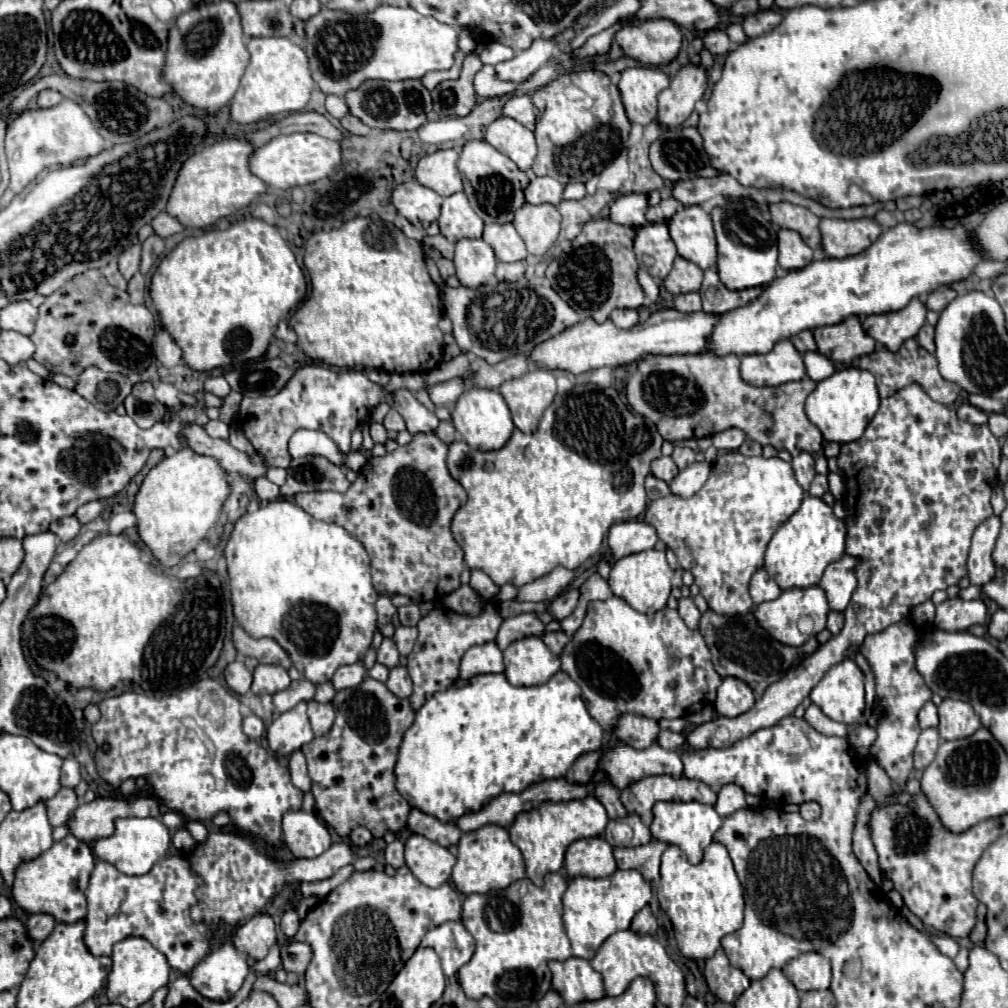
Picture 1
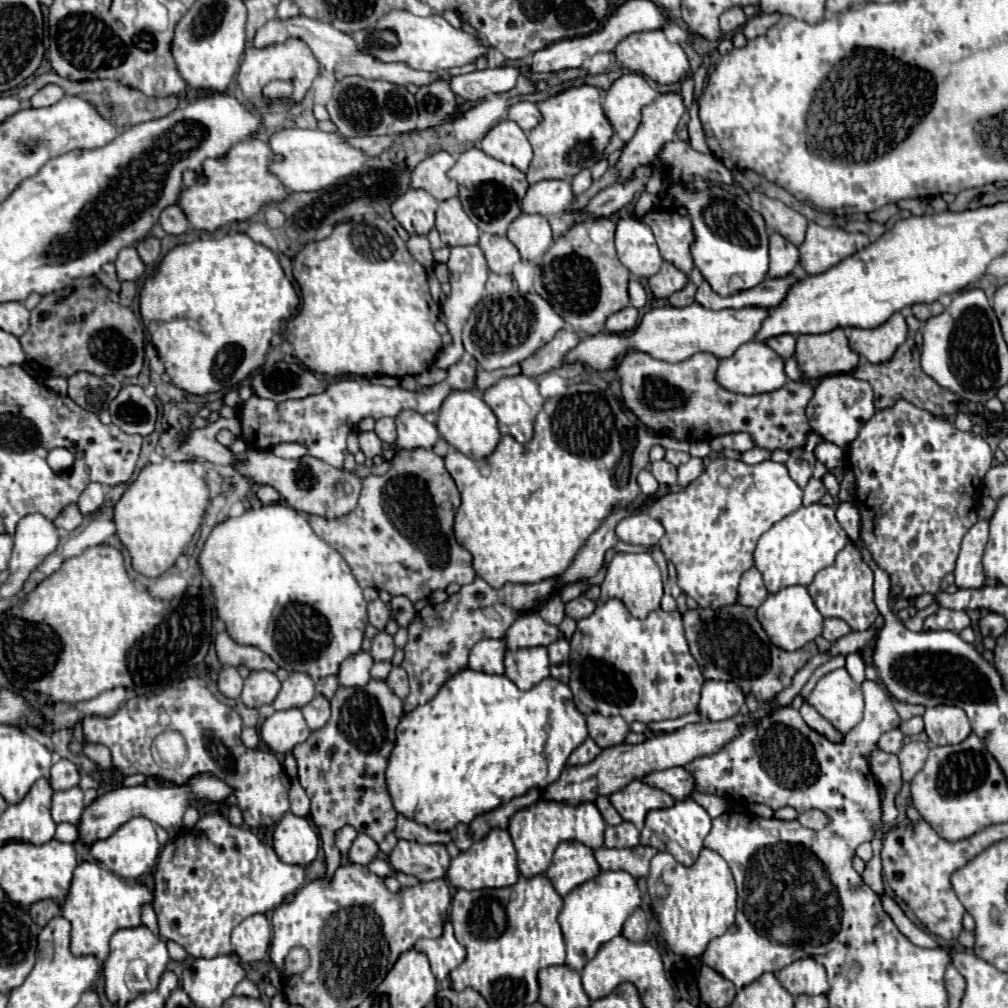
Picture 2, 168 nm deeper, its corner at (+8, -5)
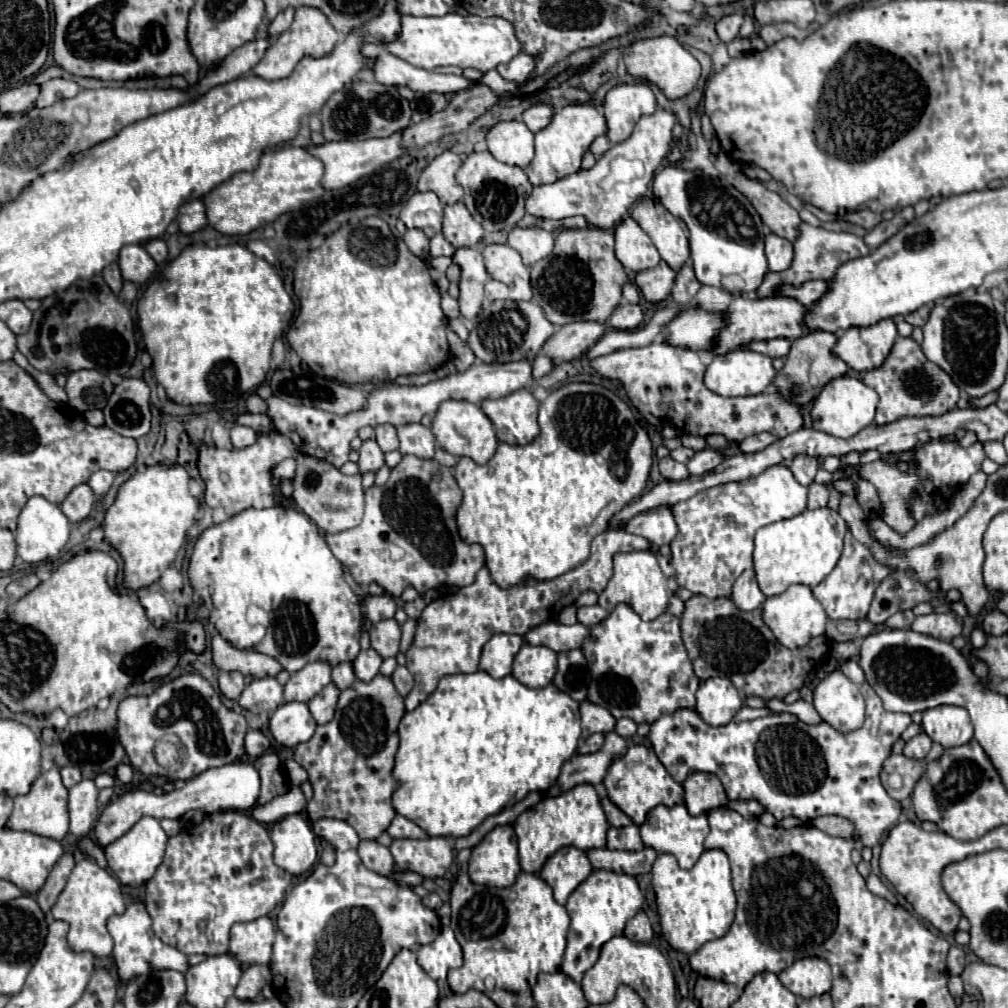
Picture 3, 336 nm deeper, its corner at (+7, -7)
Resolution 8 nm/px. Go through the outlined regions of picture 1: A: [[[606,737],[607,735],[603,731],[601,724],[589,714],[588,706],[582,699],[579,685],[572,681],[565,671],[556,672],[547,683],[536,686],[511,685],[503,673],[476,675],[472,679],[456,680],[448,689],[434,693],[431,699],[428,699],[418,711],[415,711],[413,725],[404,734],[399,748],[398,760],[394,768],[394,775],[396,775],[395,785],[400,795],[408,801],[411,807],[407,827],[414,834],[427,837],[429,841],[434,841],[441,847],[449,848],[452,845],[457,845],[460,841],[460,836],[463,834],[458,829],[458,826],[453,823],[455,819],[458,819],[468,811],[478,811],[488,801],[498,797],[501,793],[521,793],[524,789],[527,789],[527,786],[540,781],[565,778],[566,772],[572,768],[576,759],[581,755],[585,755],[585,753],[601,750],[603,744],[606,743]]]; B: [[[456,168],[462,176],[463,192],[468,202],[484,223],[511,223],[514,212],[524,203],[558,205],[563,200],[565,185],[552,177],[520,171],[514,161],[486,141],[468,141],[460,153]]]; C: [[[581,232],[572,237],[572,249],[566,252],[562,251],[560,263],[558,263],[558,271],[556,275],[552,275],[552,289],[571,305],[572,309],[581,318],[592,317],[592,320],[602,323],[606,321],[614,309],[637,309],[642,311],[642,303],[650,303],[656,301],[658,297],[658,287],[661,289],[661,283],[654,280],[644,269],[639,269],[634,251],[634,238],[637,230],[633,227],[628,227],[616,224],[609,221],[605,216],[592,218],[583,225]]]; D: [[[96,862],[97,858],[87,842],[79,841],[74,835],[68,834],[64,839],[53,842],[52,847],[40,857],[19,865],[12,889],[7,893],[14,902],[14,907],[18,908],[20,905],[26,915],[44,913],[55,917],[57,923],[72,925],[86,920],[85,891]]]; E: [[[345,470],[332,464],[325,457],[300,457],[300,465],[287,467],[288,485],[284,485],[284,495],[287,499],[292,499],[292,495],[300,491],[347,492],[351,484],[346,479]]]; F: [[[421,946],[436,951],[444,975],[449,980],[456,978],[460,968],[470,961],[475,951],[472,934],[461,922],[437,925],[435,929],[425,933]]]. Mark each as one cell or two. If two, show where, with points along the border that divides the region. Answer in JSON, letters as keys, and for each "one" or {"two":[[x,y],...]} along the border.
{"A":{"two":[[411,808],[415,807],[431,816],[435,816],[439,820],[452,822]]},"B":{"two":[[530,175],[523,190],[526,202]]},"C":{"two":[[639,269],[636,272],[636,277],[646,301]]},"D":"one","E":"one","F":"one"}

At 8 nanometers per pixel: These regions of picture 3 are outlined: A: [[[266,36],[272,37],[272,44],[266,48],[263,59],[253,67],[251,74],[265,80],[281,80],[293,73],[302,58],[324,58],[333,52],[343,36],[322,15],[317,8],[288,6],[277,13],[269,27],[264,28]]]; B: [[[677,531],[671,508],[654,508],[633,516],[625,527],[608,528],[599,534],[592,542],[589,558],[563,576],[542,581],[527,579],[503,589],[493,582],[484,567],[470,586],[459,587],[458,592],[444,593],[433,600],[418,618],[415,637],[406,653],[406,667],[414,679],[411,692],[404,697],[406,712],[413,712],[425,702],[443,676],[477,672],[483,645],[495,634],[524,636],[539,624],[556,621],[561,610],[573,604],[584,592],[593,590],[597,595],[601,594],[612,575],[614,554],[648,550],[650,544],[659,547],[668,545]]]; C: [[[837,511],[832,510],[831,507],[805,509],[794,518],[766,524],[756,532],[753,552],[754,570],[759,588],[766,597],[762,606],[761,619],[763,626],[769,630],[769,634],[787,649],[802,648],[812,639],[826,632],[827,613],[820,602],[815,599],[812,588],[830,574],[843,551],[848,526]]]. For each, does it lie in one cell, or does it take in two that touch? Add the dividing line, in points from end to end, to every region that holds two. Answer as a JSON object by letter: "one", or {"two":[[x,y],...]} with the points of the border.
{"A":{"two":[[296,8],[290,25],[273,38]]},"B":{"two":[[624,527],[634,535],[641,535],[650,543]]},"C":{"two":[[811,589],[803,583],[795,583],[781,593],[766,597]]}}

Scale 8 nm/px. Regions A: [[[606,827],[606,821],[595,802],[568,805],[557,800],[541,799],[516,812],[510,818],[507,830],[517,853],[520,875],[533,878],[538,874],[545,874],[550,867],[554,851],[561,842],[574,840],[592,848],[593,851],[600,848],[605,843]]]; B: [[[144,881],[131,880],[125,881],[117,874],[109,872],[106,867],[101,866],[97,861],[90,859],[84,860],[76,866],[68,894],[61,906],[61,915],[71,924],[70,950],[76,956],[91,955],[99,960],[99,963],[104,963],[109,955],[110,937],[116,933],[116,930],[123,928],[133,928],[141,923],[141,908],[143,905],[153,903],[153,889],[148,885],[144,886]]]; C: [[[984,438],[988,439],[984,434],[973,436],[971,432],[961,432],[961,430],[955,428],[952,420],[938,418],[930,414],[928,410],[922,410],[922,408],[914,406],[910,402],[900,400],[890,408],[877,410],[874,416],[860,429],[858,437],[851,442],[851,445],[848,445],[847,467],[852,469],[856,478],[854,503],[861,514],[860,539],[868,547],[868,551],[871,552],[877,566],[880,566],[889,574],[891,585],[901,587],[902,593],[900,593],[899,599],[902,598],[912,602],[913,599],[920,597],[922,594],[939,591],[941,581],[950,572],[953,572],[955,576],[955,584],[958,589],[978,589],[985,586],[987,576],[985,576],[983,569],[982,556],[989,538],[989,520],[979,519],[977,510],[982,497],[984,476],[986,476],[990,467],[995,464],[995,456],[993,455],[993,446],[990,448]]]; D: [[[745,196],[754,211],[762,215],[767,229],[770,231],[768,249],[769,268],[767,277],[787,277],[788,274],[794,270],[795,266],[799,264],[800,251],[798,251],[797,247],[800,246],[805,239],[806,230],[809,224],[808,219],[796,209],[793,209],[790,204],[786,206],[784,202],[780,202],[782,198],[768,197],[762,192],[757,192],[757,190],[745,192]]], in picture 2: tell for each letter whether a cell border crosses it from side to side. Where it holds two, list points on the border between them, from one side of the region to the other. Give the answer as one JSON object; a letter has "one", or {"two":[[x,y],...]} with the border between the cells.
{"A":"one","B":"one","C":{"two":[[978,518],[961,538],[953,571]]},"D":{"two":[[770,232],[780,233],[797,246]]}}

